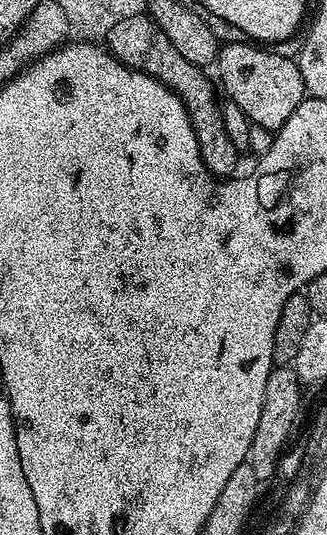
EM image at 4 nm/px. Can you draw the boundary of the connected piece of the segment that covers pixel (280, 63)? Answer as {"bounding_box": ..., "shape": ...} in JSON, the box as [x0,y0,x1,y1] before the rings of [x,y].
{"bounding_box":[217,41,307,133],"shape":[[[251,41],[229,43],[220,50],[217,60],[219,75],[223,78],[223,87],[227,90],[226,98],[241,105],[241,113],[249,117],[251,124],[264,127],[276,133],[282,132],[285,121],[301,105],[307,95],[301,81],[301,69],[294,58],[278,55],[278,50],[256,45]]]}

